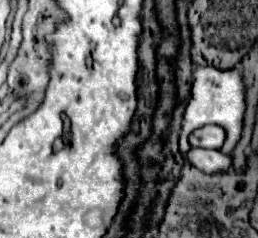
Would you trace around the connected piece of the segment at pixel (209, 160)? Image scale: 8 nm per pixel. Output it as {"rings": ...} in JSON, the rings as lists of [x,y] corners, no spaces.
{"rings":[[[192,148],[186,154],[186,162],[190,162],[192,166],[196,166],[206,174],[222,174],[234,166],[232,156],[220,150],[202,150],[202,148]]]}

